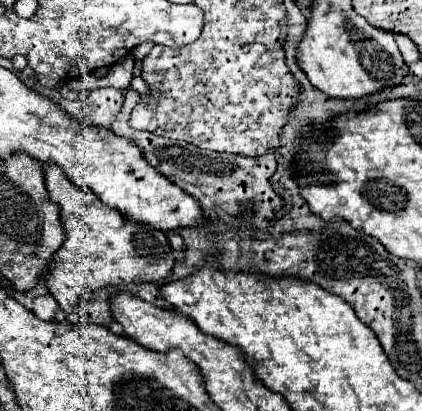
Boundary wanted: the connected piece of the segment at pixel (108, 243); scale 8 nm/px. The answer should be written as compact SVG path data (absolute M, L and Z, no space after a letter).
M55 164L45 166L45 188L51 202L59 206L61 224L65 230L65 242L49 262L47 288L57 304L65 312L75 312L79 298L103 288L107 284L131 284L131 282L157 282L171 274L175 258L167 242L165 232L141 224L129 222L119 210L105 206L89 188L75 186L65 178L63 170Z

